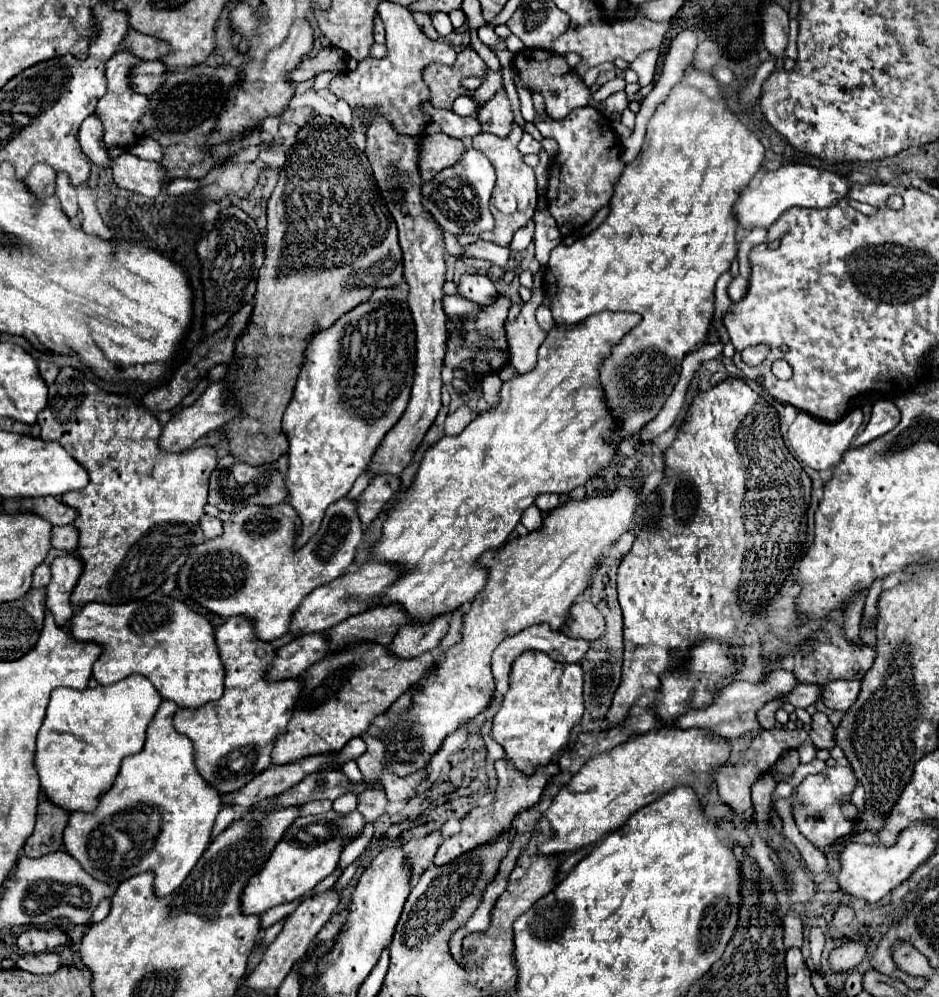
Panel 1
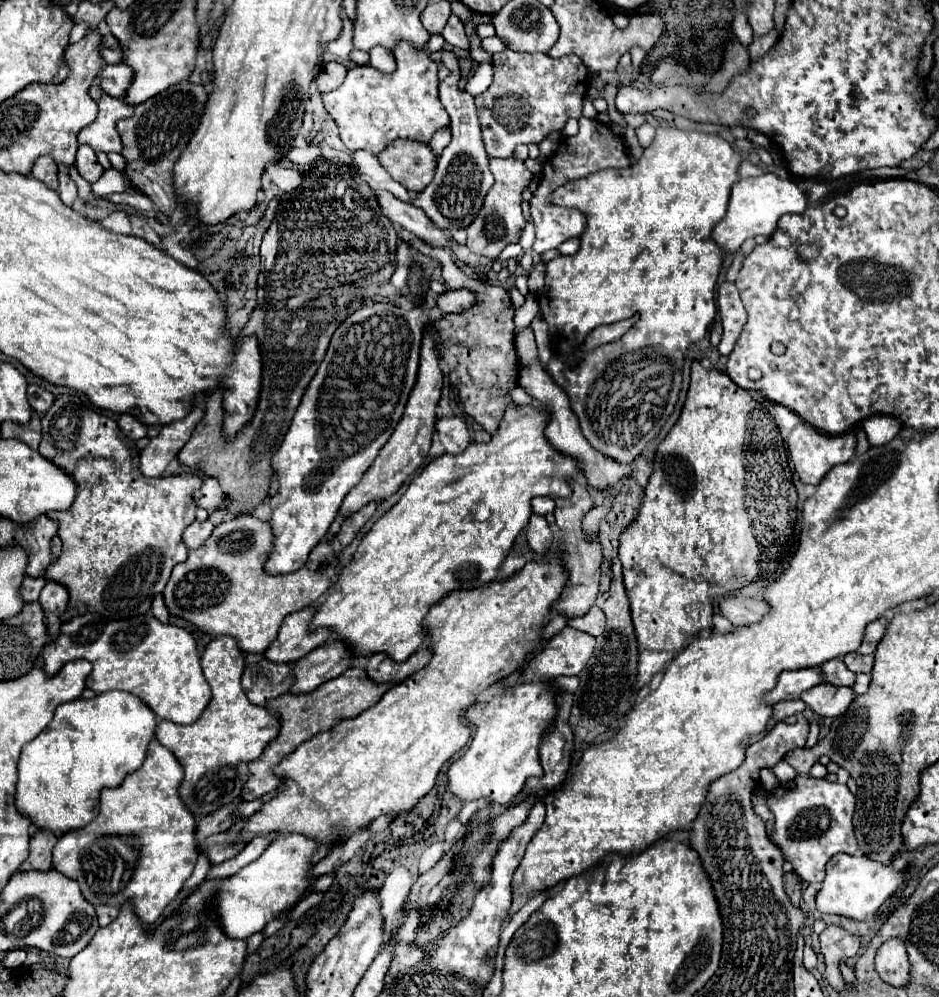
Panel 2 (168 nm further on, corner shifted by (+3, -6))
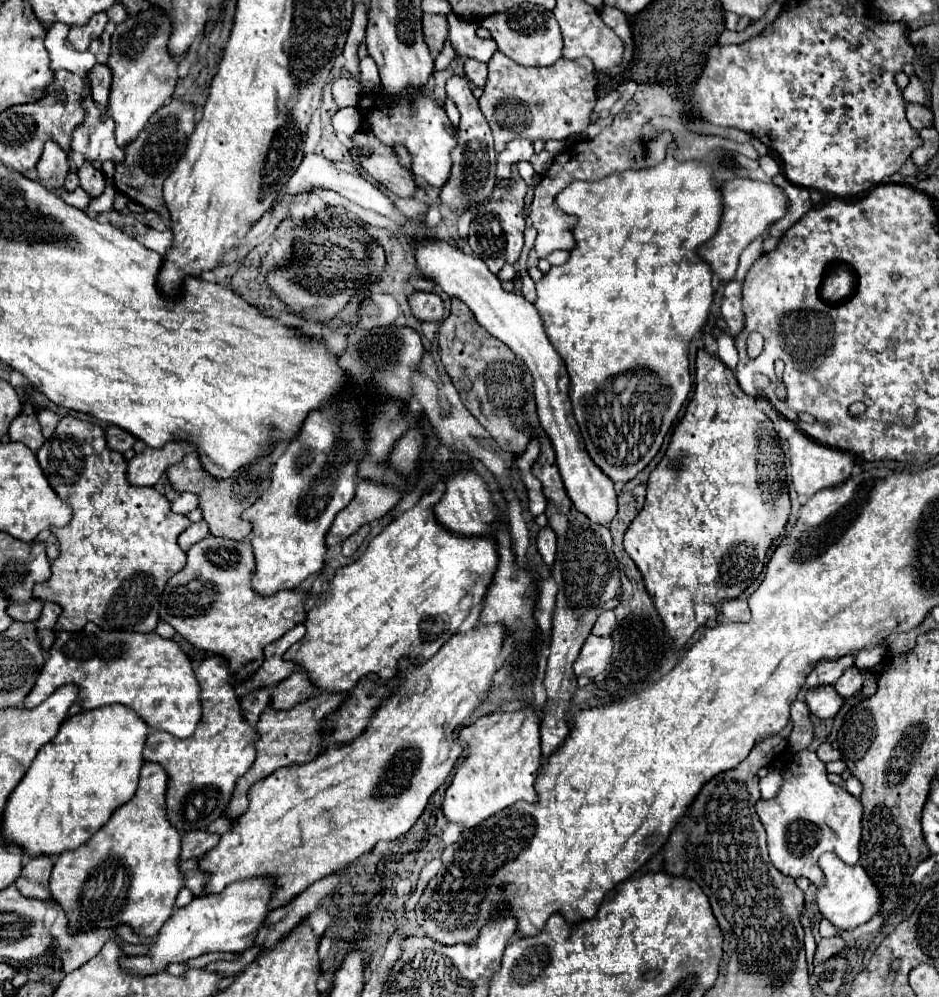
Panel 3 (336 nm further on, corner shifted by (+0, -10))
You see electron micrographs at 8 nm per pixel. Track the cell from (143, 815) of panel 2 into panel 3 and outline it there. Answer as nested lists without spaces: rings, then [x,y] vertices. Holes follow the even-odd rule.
[[[145,763],[135,797],[113,813],[113,817],[79,849],[65,851],[55,859],[49,891],[53,901],[61,905],[69,917],[69,931],[83,933],[95,929],[113,929],[117,925],[129,925],[139,937],[155,937],[161,925],[175,909],[175,897],[183,887],[183,875],[179,871],[181,835],[167,821],[165,813],[165,789],[167,773],[157,763]]]

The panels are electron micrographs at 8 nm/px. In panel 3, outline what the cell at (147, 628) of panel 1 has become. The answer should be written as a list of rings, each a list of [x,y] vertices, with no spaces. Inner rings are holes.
[[[89,623],[85,629],[77,633],[57,633],[55,643],[49,651],[49,659],[45,661],[41,675],[37,677],[37,683],[33,685],[25,709],[33,709],[39,703],[43,703],[57,687],[61,685],[75,685],[79,689],[77,703],[81,709],[97,709],[105,705],[125,705],[133,709],[149,729],[153,731],[167,731],[177,739],[187,739],[197,723],[201,721],[201,703],[199,703],[199,685],[195,679],[195,673],[191,669],[191,661],[181,651],[181,647],[173,639],[163,639],[157,633],[127,633],[127,631],[105,631],[93,623]]]

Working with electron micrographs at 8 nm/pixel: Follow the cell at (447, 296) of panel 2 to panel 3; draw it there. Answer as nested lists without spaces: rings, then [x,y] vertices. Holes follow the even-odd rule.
[[[415,291],[407,301],[411,307],[411,313],[419,321],[439,321],[443,315],[443,301],[435,293]]]

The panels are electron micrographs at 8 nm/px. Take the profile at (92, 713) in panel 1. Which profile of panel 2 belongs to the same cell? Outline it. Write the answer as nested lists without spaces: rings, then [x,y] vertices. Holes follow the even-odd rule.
[[[108,691],[92,699],[74,699],[56,707],[54,719],[34,741],[30,741],[18,761],[18,785],[16,805],[18,811],[28,815],[36,827],[54,829],[66,833],[68,829],[80,829],[98,815],[100,791],[104,787],[116,787],[122,779],[140,769],[146,757],[150,739],[154,737],[156,715],[140,701],[140,697],[126,691]]]

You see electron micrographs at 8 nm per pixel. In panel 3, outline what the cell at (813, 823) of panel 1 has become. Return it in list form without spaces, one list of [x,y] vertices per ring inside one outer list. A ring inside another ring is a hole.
[[[809,749],[797,751],[783,769],[783,785],[773,799],[759,799],[757,815],[767,831],[767,847],[773,865],[789,877],[807,877],[821,887],[821,869],[817,859],[825,851],[833,851],[847,865],[859,861],[861,817],[863,805],[845,789],[827,779],[825,763]]]

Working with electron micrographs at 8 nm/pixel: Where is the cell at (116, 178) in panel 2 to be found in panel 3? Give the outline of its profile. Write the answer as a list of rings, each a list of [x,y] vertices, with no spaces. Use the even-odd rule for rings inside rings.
[[[77,187],[73,193],[69,193],[65,189],[59,189],[59,195],[65,199],[65,203],[69,203],[69,205],[73,205],[77,209],[85,209],[89,205],[89,201],[91,201],[89,195],[81,187]]]

